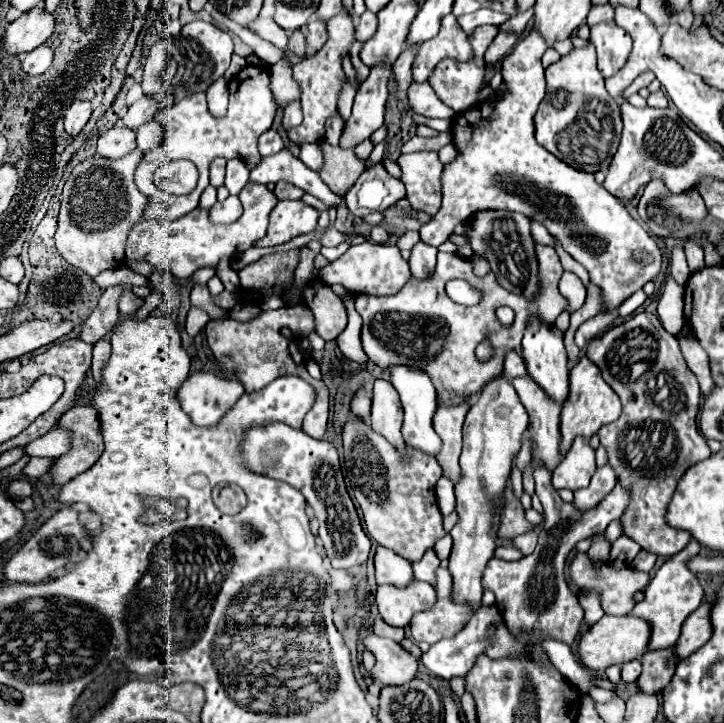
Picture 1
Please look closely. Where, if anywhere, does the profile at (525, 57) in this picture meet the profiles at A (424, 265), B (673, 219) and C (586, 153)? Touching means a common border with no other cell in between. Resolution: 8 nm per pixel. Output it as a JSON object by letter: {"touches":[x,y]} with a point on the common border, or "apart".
{"A":{"touches":[428,244]},"B":{"touches":[646,228]},"C":{"touches":[551,152]}}

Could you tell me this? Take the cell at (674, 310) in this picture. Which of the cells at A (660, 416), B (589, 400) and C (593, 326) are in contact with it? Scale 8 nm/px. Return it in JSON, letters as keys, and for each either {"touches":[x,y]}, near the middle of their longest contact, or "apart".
{"A":{"touches":[663,327]},"B":"apart","C":"apart"}

